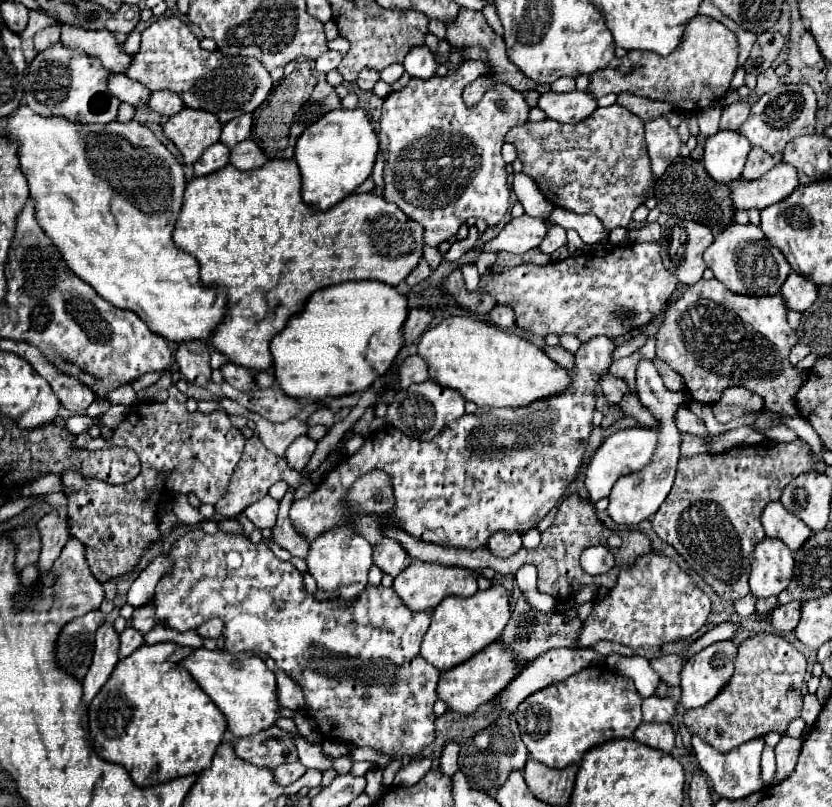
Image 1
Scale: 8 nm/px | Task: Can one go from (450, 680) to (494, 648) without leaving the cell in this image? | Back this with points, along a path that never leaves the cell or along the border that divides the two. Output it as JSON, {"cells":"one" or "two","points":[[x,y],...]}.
{"cells":"one","points":[[450,679],[493,665]]}

